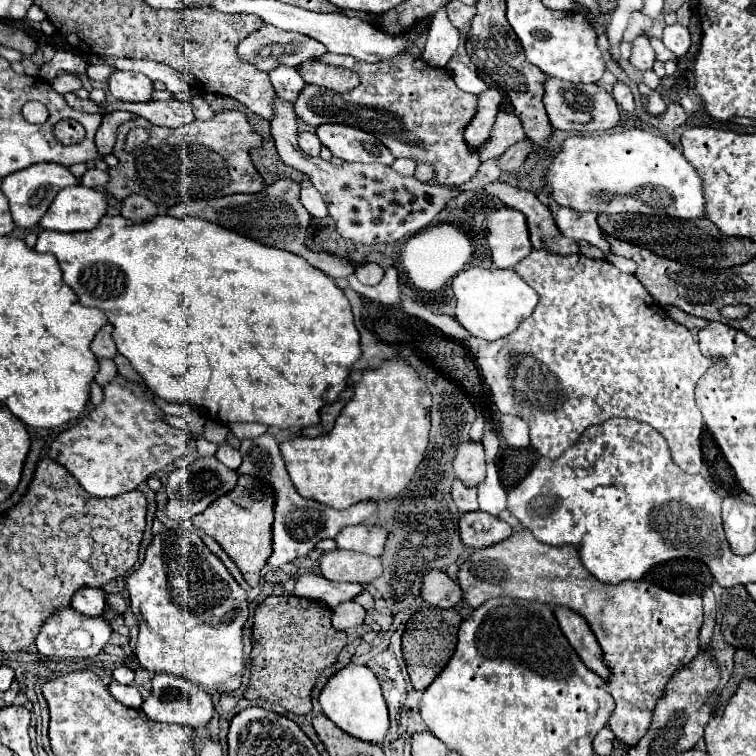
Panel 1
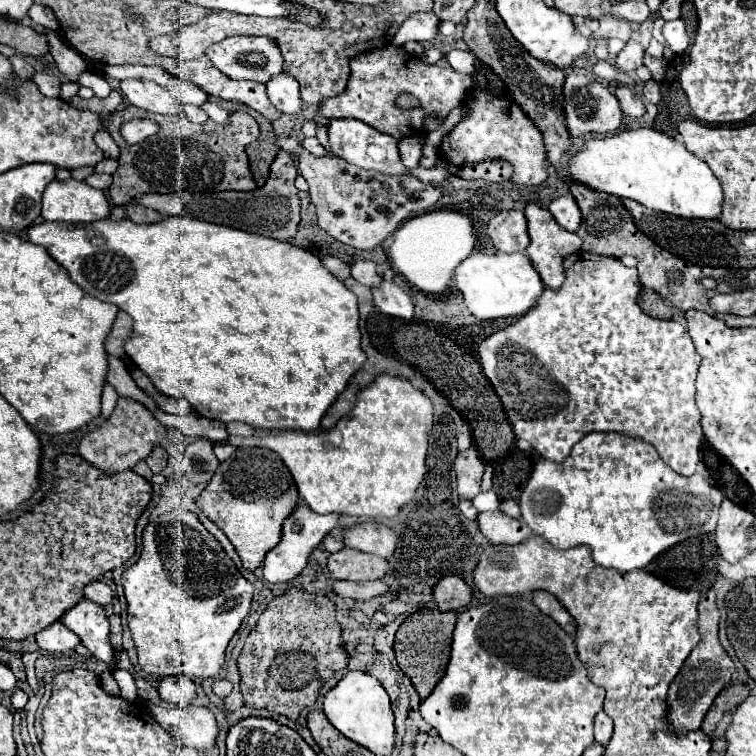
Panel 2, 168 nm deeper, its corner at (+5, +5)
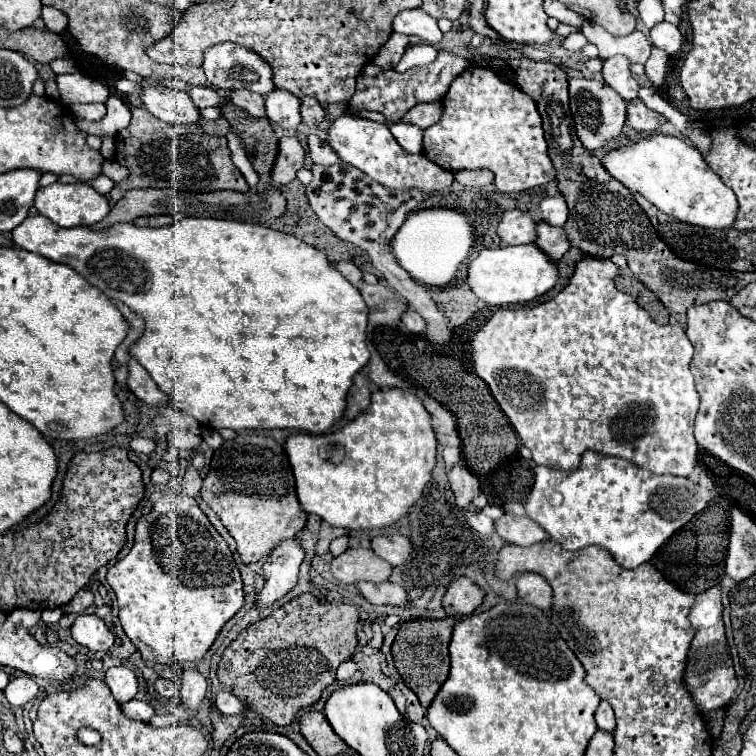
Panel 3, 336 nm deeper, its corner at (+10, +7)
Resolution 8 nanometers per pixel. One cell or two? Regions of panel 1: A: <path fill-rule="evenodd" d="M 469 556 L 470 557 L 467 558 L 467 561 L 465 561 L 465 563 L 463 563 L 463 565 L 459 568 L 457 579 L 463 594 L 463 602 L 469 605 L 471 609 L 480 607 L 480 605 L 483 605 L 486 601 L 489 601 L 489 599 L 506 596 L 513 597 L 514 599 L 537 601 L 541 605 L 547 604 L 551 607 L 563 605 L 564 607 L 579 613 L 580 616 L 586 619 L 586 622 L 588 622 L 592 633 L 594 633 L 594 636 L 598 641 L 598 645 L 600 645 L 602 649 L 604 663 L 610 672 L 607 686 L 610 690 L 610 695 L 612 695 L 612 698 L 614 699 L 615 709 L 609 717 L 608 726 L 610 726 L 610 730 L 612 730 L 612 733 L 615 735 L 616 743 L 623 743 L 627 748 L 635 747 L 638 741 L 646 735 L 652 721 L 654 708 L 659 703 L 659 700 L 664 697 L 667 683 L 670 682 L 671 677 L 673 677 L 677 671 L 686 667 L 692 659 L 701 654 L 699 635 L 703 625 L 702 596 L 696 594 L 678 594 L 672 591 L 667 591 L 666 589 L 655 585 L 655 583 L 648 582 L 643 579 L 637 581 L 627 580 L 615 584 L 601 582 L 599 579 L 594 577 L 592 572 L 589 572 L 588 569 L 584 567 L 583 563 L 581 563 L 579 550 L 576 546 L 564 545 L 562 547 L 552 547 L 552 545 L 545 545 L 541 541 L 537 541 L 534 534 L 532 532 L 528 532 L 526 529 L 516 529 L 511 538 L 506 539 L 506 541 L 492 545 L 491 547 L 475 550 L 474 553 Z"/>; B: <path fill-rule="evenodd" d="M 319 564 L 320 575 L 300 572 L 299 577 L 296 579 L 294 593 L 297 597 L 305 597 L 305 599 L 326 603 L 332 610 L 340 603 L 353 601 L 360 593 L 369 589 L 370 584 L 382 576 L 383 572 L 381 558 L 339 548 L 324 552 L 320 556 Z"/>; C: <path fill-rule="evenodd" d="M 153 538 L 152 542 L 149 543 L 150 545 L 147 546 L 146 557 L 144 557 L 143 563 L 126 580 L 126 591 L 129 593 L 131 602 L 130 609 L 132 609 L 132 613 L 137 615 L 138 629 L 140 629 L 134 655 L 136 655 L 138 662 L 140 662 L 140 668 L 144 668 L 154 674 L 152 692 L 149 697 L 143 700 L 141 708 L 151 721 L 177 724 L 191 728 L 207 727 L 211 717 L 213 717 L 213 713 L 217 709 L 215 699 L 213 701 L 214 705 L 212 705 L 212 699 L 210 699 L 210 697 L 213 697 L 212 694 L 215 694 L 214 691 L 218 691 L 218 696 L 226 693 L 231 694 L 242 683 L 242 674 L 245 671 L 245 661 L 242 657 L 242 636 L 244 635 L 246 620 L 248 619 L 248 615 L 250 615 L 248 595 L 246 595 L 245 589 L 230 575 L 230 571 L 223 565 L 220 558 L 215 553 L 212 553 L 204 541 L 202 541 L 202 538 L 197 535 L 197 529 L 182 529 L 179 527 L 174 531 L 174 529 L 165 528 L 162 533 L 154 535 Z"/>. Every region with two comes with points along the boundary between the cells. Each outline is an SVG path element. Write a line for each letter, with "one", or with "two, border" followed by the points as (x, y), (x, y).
A: one
B: two, border (320, 575), (330, 580), (358, 582), (368, 587)
C: two, border (154, 674), (176, 674), (212, 693)

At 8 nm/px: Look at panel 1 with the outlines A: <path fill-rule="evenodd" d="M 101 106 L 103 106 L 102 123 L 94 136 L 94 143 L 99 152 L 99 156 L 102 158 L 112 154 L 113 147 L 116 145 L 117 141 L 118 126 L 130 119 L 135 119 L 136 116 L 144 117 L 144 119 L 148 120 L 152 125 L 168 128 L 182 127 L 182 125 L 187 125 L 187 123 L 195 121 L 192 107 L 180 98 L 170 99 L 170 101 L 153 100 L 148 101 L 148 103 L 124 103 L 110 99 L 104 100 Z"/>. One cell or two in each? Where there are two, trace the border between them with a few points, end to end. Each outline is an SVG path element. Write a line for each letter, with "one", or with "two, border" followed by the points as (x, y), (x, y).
A: two, border (136, 115), (128, 110), (118, 109), (103, 116)

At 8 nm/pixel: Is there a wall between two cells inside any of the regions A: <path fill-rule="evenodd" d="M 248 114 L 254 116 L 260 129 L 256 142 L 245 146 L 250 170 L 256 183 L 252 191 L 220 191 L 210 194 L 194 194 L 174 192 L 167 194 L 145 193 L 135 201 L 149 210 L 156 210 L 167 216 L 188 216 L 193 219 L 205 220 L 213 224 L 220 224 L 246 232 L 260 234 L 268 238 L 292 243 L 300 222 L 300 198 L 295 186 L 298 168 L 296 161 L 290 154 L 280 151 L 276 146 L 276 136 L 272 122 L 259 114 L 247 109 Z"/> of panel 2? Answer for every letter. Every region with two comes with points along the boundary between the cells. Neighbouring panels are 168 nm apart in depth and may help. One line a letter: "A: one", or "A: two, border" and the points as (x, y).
A: two, border (279, 150), (270, 164), (269, 175), (265, 179), (264, 184), (256, 187)

